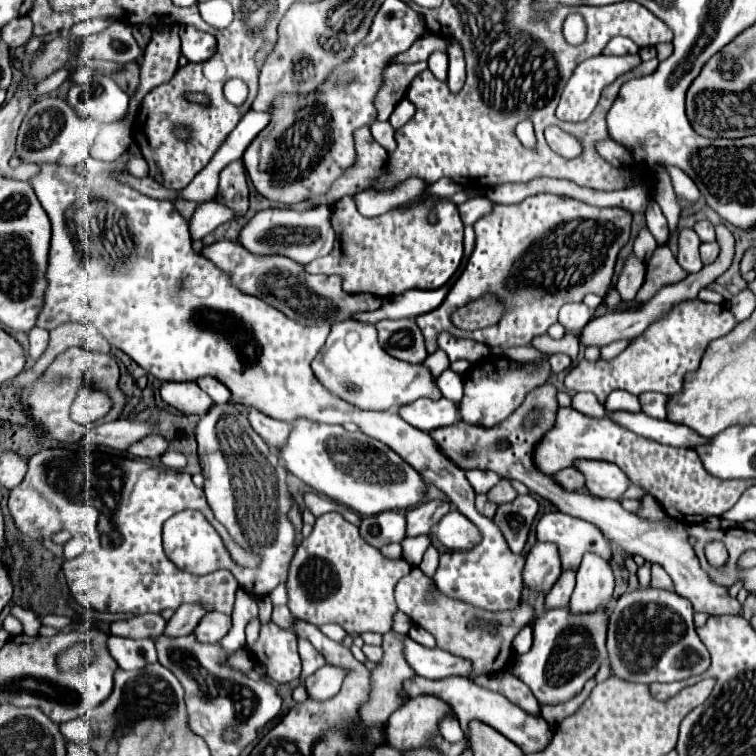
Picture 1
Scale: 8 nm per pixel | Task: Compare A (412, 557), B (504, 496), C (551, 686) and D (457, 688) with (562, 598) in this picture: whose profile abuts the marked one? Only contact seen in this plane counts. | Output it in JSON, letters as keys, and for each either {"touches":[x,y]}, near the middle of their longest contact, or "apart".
{"A":"apart","B":"apart","C":{"touches":[557,608]},"D":"apart"}

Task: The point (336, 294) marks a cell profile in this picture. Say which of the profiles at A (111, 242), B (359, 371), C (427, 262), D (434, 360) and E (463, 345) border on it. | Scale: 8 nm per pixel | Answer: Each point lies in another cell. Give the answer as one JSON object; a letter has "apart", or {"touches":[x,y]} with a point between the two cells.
{"A":{"touches":[259,298]},"B":{"touches":[340,320]},"C":{"touches":[341,283]},"D":"apart","E":"apart"}

